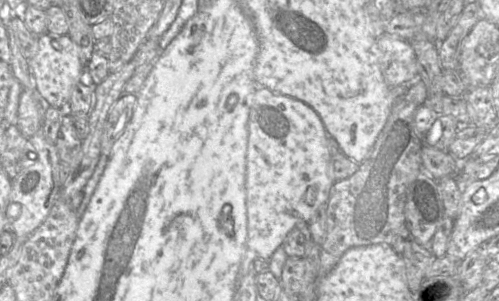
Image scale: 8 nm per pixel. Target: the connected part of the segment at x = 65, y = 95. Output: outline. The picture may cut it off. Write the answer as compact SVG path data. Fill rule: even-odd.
M48 32L40 35L37 54L28 62L35 78L38 97L49 106L68 111L72 89L78 82L95 86L78 46L68 34L58 35Z

